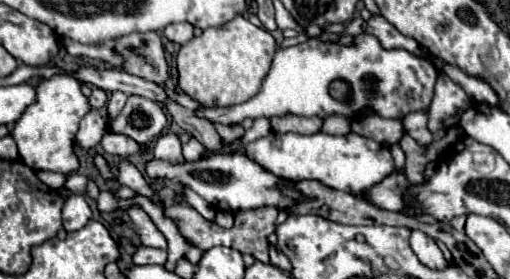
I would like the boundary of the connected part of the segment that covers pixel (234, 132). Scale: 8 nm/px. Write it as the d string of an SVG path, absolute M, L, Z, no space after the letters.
M216 125L216 129L218 129L218 133L230 143L230 141L238 141L238 139L242 139L244 137L244 127L242 125L232 125L232 127L226 127L226 125Z

